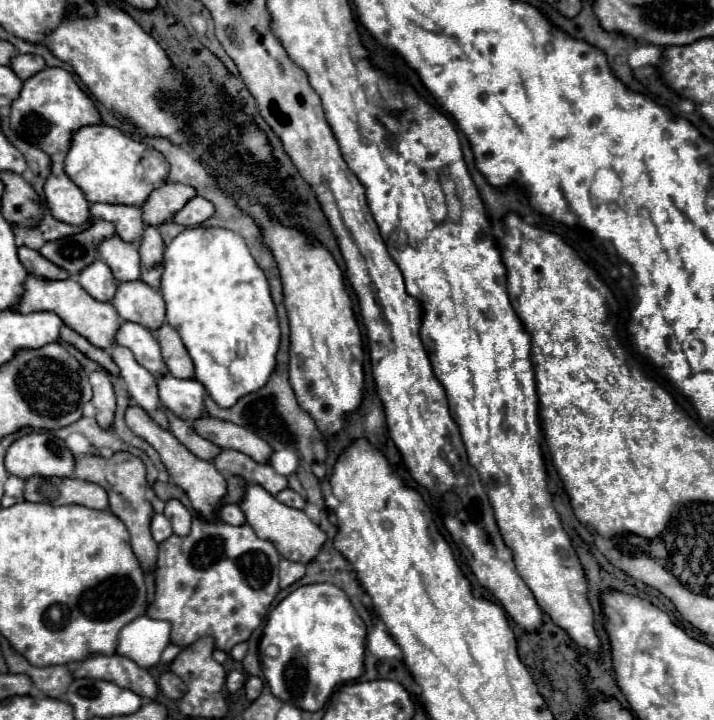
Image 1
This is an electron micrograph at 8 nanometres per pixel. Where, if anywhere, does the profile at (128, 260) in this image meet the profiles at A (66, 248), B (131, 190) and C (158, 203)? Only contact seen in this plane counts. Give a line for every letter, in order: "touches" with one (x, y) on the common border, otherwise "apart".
A: touches (101, 242)
B: apart
C: apart

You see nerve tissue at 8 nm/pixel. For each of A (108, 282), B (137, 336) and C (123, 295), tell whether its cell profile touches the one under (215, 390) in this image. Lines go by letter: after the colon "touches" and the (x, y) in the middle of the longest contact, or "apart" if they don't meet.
A: apart
B: apart
C: touches (164, 304)

